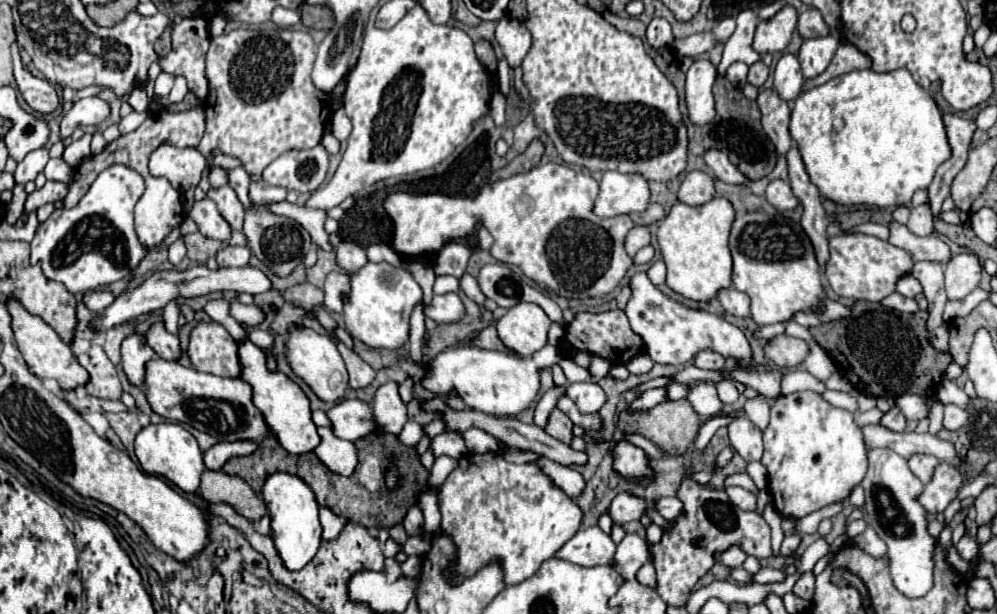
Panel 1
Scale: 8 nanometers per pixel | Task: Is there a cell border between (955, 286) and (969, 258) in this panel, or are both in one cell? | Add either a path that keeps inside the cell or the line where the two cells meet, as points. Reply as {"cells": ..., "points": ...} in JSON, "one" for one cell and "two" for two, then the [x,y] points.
{"cells":"one","points":[[968,272]]}

